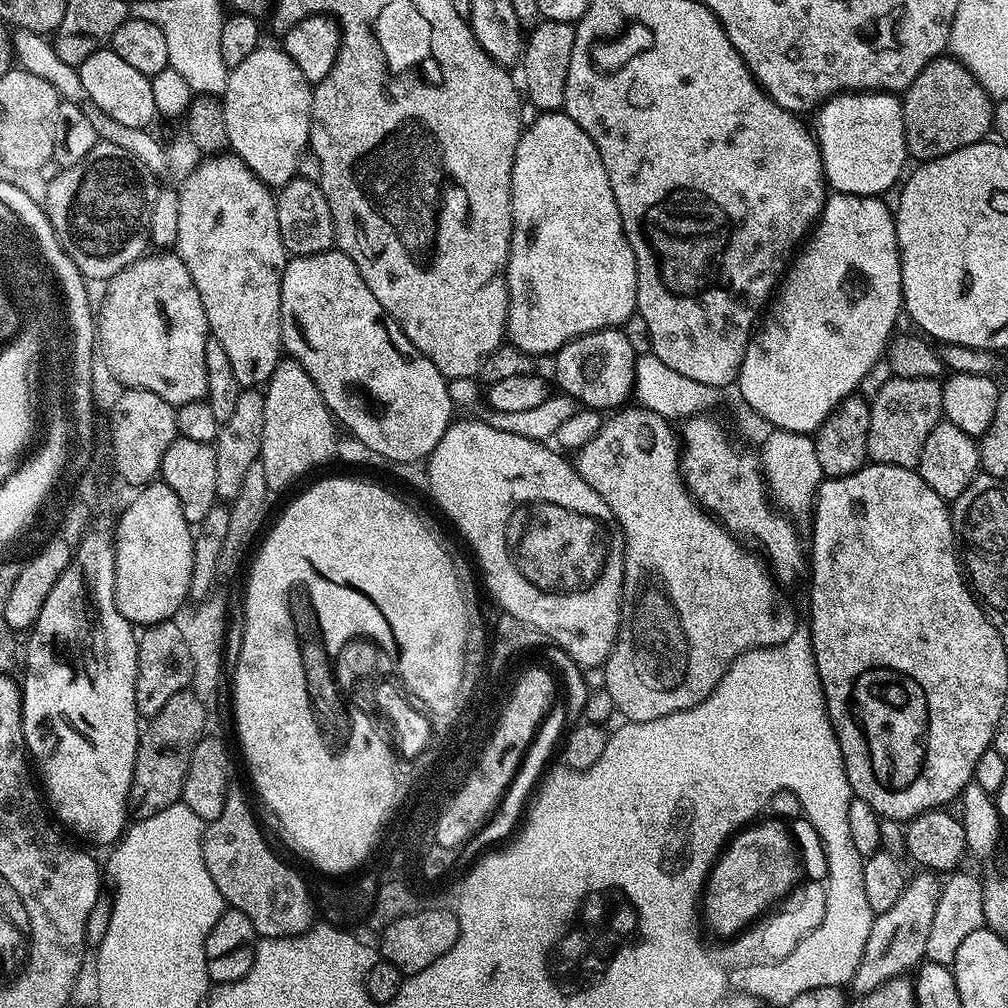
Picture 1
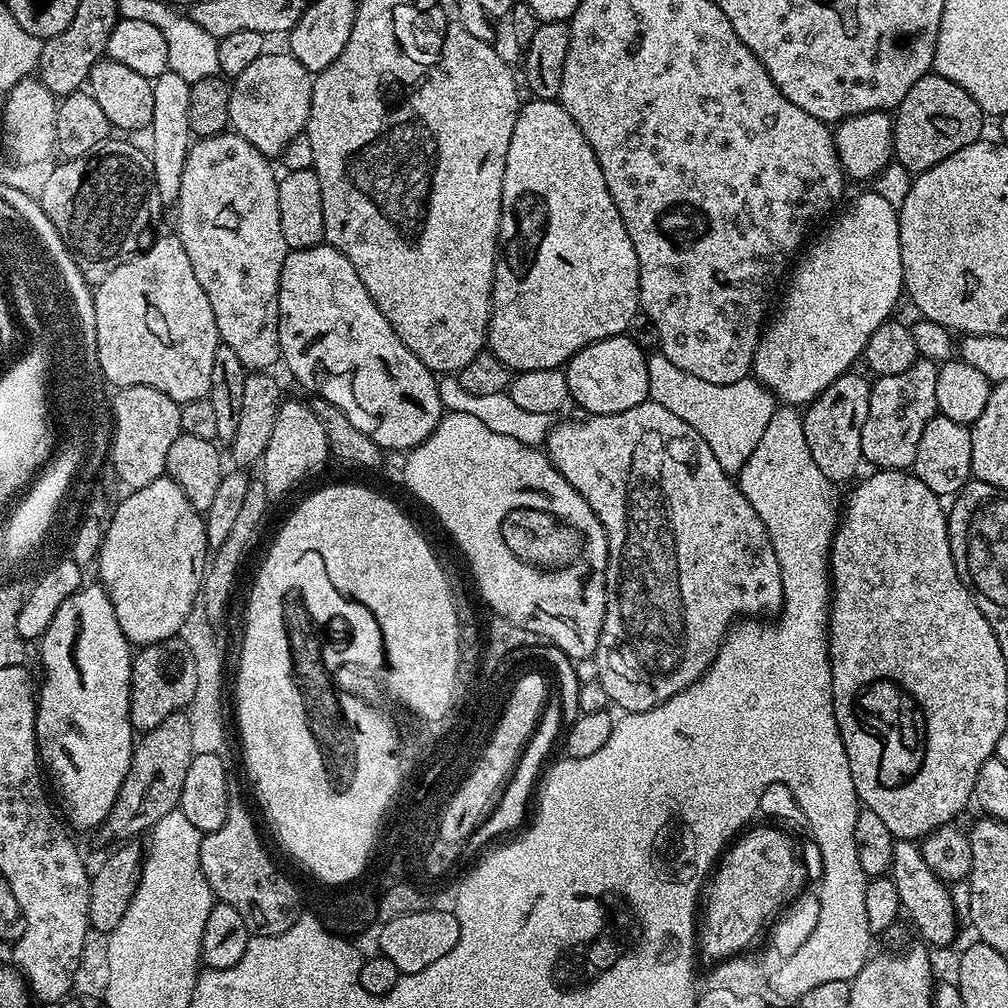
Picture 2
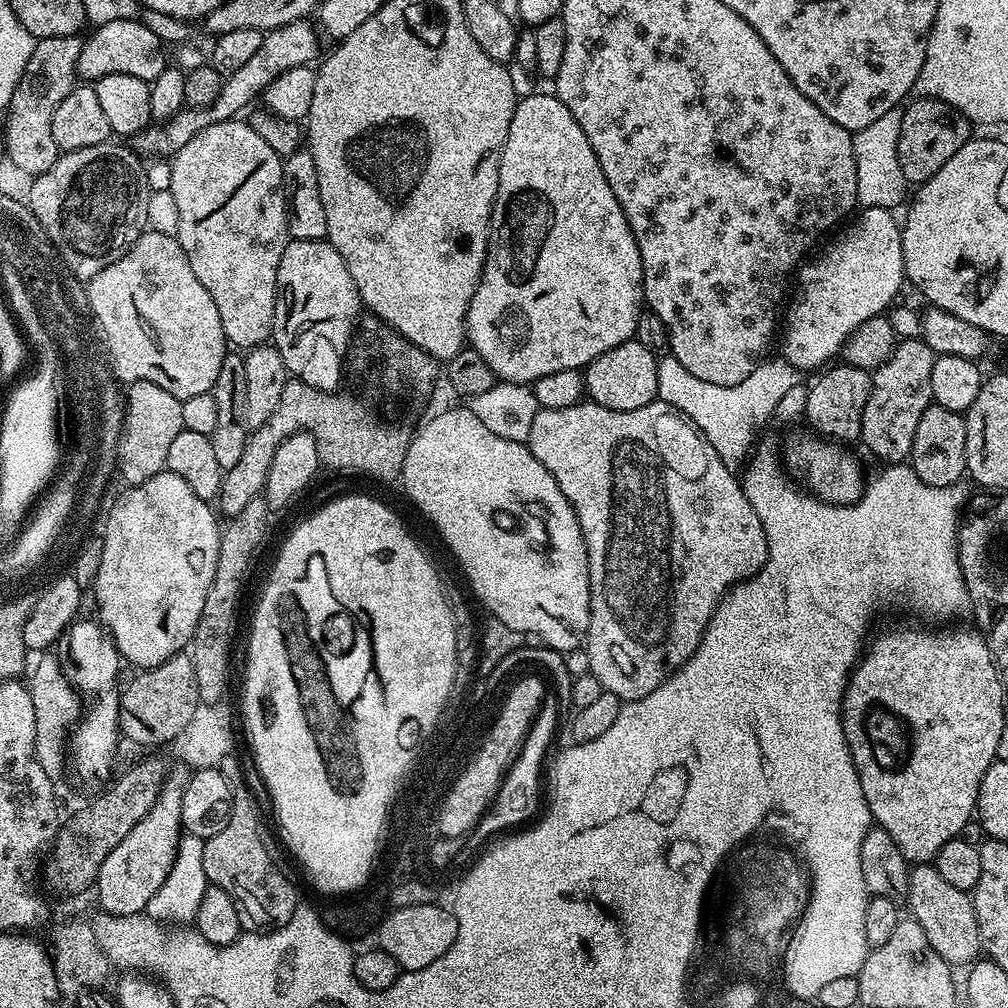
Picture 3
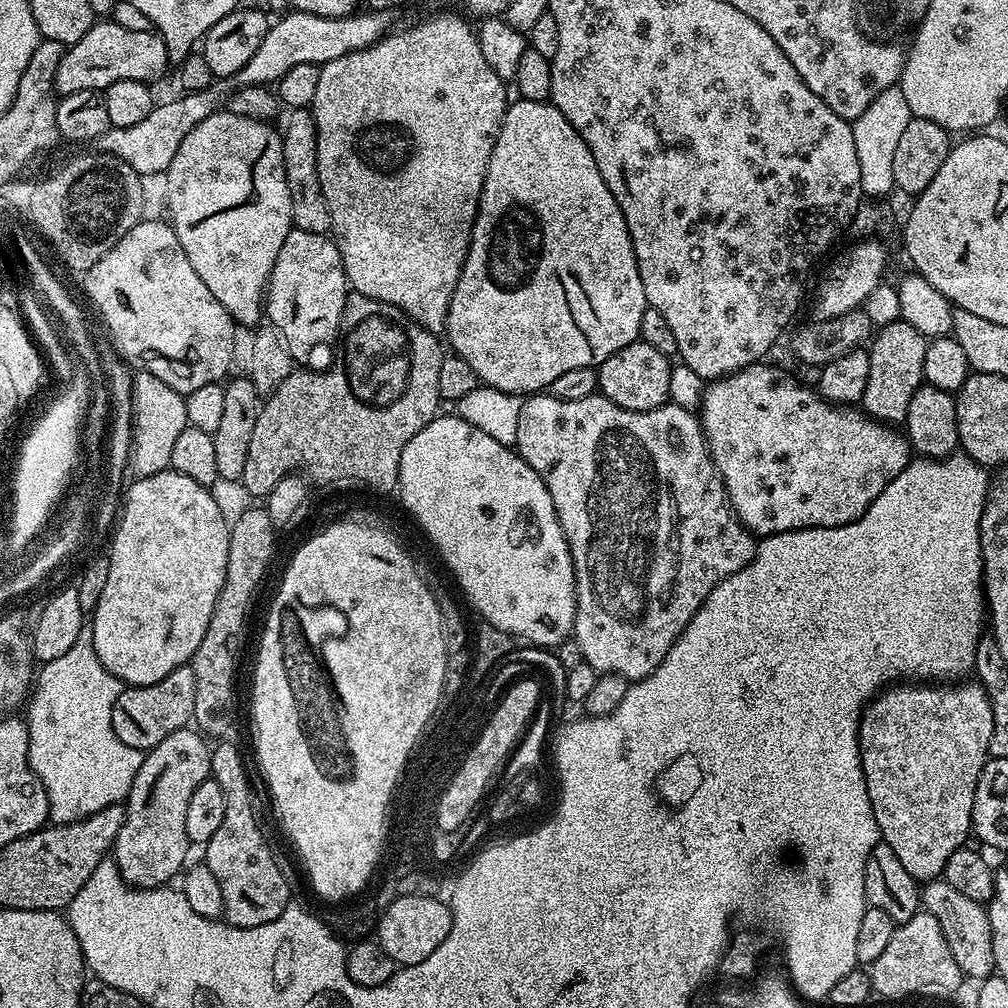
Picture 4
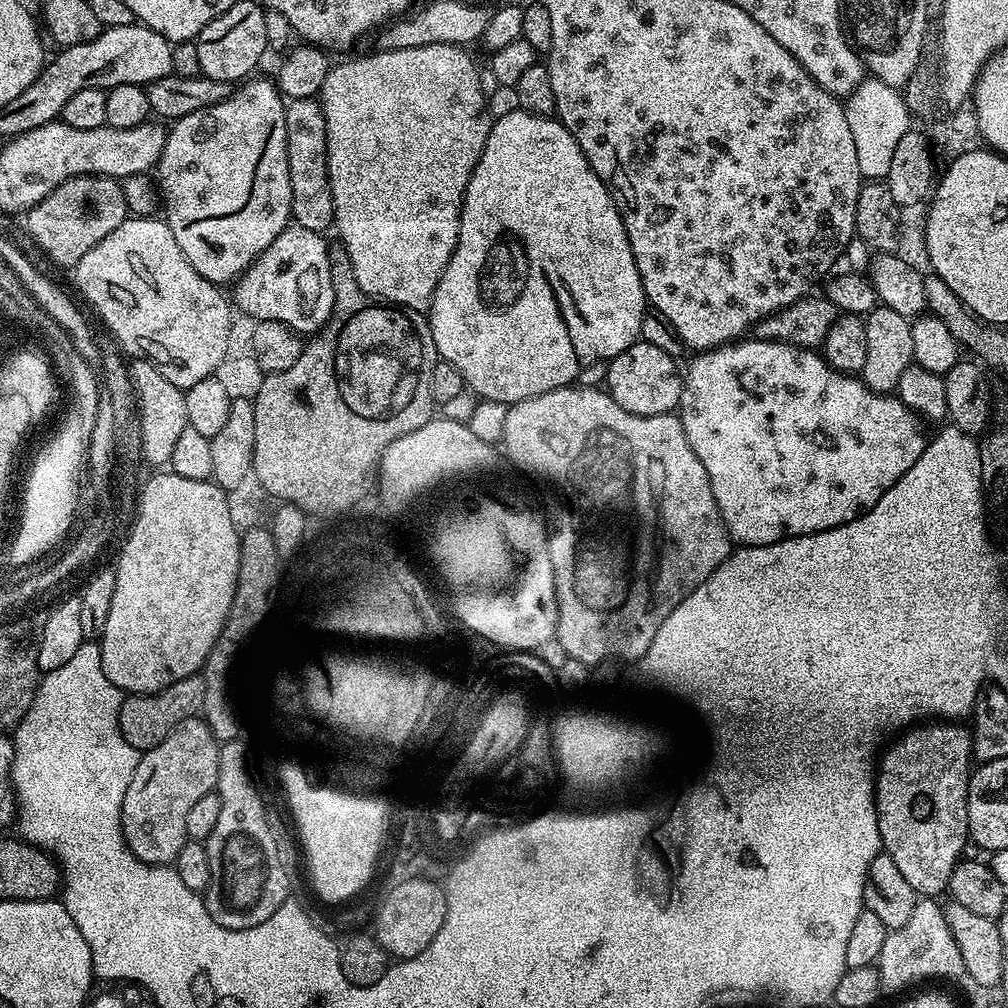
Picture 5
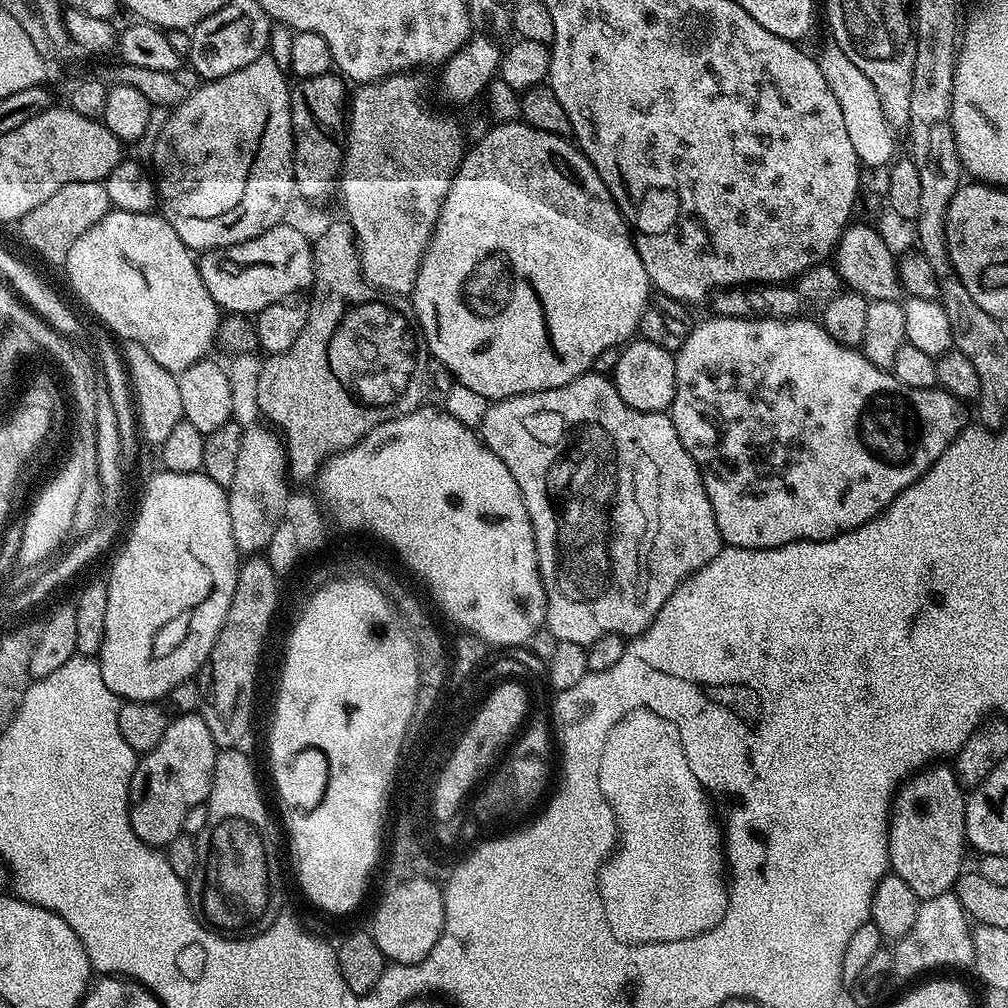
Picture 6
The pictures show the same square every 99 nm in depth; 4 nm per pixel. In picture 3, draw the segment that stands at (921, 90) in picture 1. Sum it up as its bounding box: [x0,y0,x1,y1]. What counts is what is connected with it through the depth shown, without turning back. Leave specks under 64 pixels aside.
[898,99,974,186]

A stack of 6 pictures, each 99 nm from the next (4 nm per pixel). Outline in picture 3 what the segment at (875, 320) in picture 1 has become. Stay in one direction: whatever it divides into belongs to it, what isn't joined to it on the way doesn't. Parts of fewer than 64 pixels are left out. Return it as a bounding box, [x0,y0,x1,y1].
[782,208,906,370]

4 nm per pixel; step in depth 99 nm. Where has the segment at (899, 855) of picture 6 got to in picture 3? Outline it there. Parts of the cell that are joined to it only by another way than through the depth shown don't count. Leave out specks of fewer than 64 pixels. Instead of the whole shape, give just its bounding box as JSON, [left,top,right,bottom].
[840,628,1006,865]

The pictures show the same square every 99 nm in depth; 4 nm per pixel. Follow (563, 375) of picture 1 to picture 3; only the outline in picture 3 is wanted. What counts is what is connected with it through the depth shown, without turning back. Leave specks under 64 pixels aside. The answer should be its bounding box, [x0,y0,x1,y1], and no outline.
[583,338,659,410]

